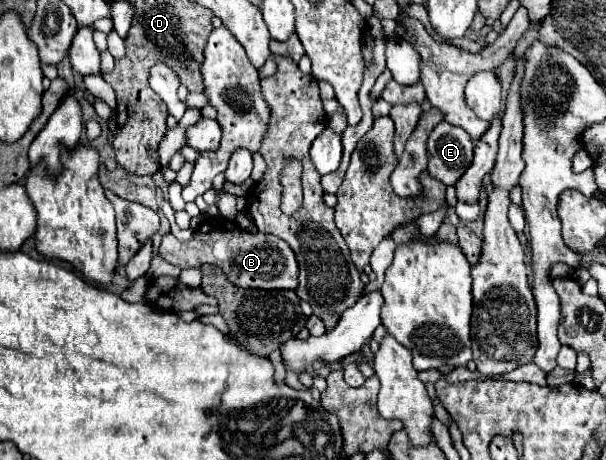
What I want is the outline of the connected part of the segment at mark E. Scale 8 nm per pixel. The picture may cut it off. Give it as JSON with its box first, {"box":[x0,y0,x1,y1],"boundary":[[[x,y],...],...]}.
{"box":[427,123,473,185],"boundary":[[[439,123],[433,127],[427,139],[429,167],[427,171],[443,185],[455,185],[473,159],[473,141],[465,135],[465,129],[451,123]]]}

